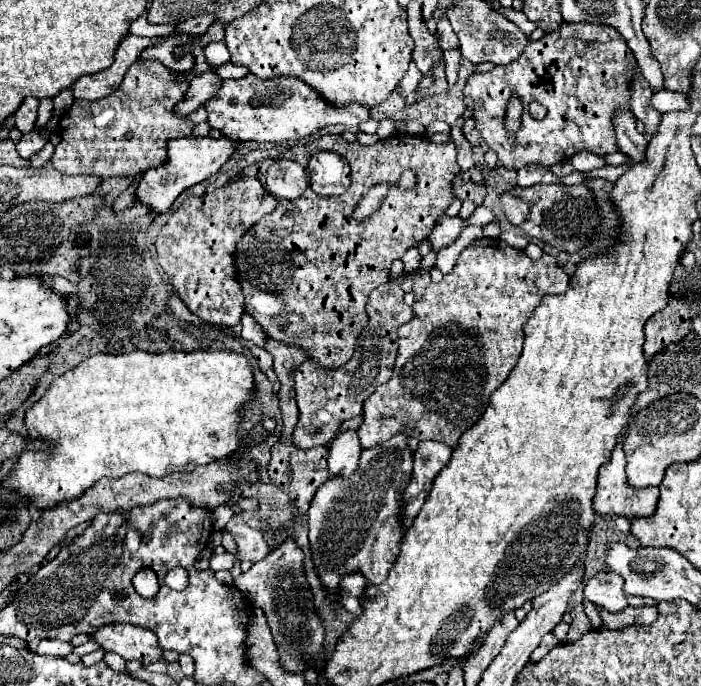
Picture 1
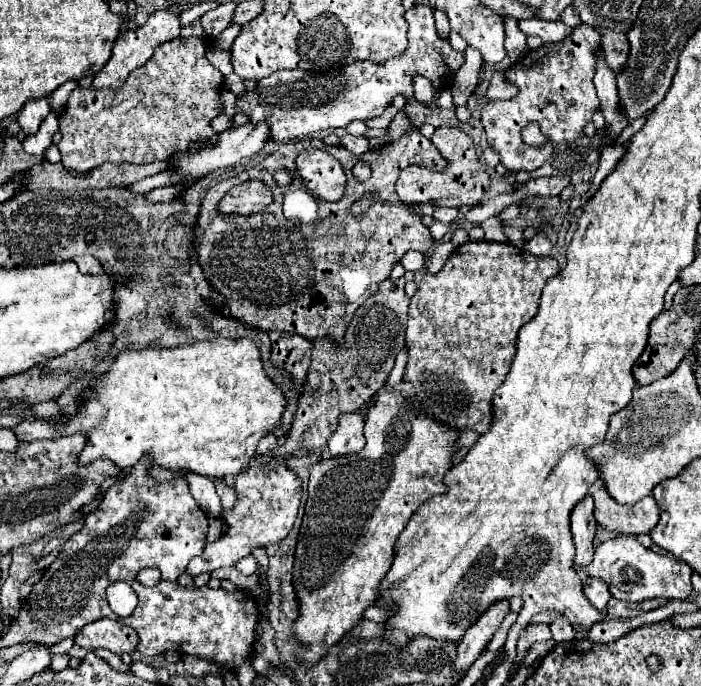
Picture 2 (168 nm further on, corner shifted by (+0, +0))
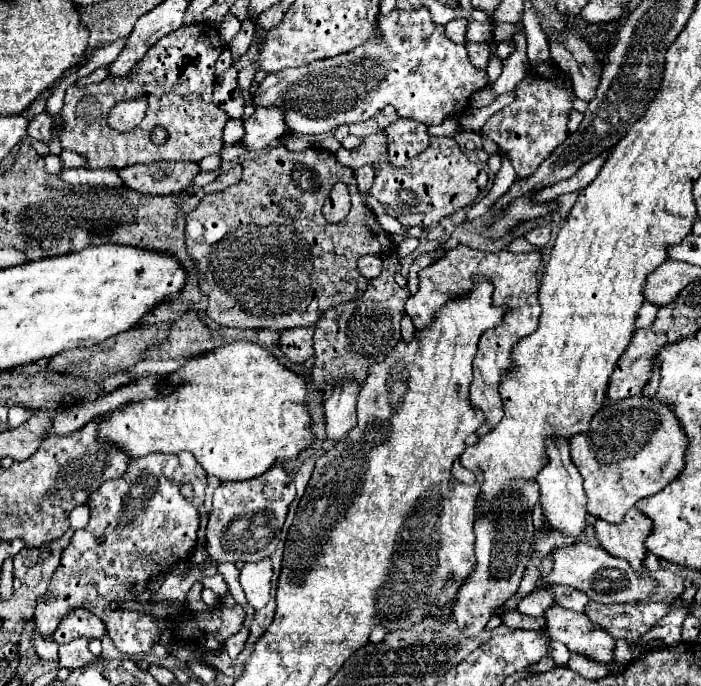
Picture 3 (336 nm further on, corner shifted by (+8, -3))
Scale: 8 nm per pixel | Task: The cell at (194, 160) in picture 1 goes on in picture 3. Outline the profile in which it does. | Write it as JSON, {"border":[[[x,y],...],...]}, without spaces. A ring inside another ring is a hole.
{"border":[[[258,108],[244,122],[244,136],[240,144],[246,152],[260,152],[268,148],[270,142],[282,138],[288,130],[284,128],[284,120],[278,108]]]}

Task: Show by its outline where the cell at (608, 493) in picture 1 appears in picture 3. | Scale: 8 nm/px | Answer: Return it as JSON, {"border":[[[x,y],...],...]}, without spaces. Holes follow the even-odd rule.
{"border":[[[630,508],[628,516],[620,524],[610,524],[606,520],[594,520],[594,532],[600,546],[620,558],[626,558],[632,568],[642,570],[642,560],[646,556],[646,538],[652,530],[652,520],[638,508]]]}

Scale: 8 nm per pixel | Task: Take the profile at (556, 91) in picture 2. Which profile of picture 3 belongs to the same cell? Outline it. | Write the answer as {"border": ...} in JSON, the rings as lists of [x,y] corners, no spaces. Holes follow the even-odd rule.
{"border":[[[530,70],[526,78],[514,90],[514,102],[488,118],[484,128],[480,130],[484,138],[498,144],[504,156],[512,162],[518,178],[528,178],[536,172],[540,162],[566,140],[568,136],[568,118],[572,108],[572,100],[576,98],[572,90],[572,80],[568,72],[558,70],[554,78],[542,76],[538,70]]]}

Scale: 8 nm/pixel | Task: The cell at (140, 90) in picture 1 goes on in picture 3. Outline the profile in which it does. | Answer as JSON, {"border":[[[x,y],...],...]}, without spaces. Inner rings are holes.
{"border":[[[212,24],[182,26],[160,38],[148,48],[146,56],[120,80],[106,78],[86,88],[70,86],[66,90],[64,108],[60,112],[62,130],[58,132],[64,150],[72,150],[86,158],[86,168],[126,168],[132,164],[152,164],[158,160],[192,160],[200,162],[208,154],[216,154],[222,142],[222,128],[228,114],[212,100],[214,62],[222,52],[218,30]],[[144,98],[148,102],[144,120],[126,132],[108,126],[108,114],[118,102]],[[164,126],[168,138],[164,144],[152,140],[152,130]]]}

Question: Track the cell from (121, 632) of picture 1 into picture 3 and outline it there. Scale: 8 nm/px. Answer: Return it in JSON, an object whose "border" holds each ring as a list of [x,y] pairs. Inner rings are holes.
{"border":[[[80,610],[80,612],[72,612],[72,616],[64,618],[64,624],[60,624],[60,628],[56,630],[56,634],[52,634],[52,638],[56,644],[68,644],[78,638],[92,640],[92,638],[102,638],[106,634],[108,634],[108,630],[96,614],[92,614],[88,610]]]}

